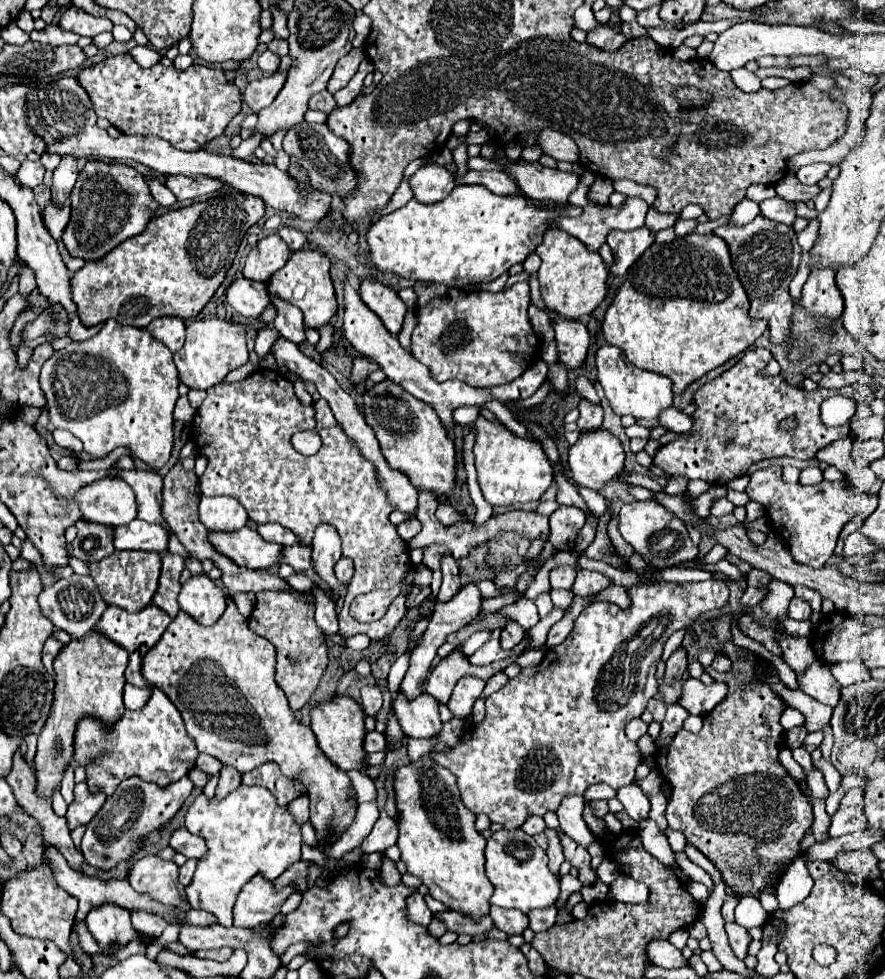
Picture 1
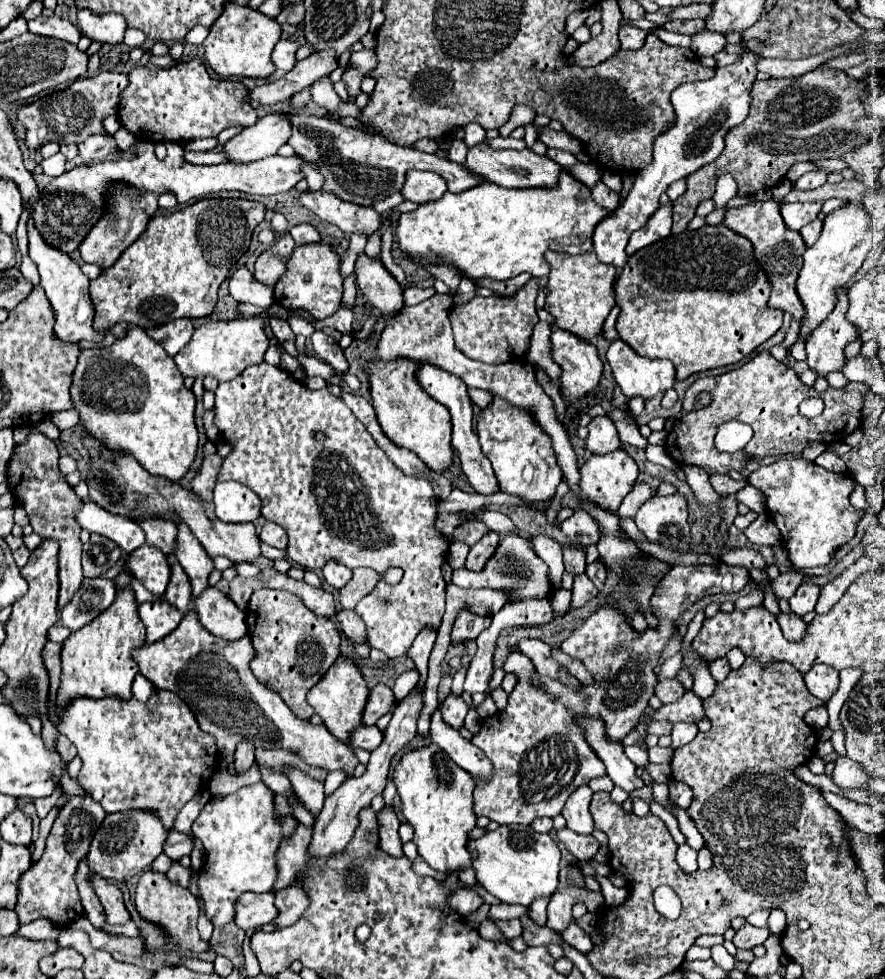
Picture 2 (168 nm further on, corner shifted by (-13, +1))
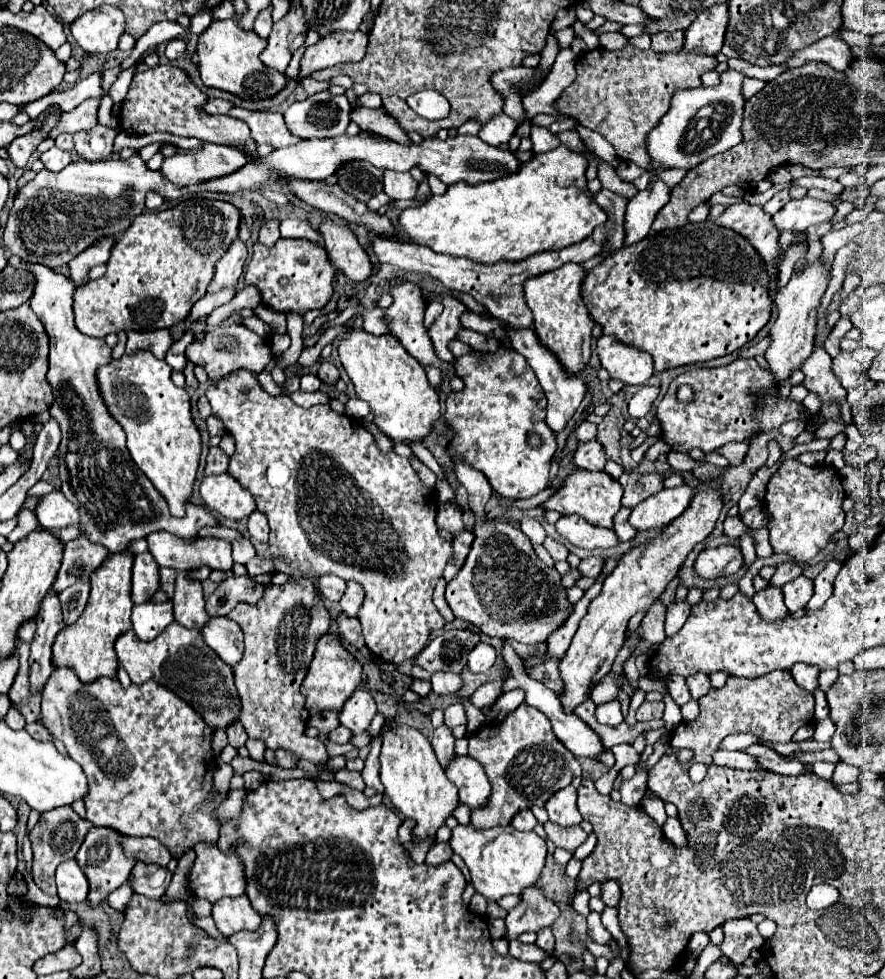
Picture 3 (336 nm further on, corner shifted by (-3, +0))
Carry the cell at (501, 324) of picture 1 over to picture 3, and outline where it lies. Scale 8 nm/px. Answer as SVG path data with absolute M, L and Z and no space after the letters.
M443 295L443 313L437 317L437 321L429 327L429 335L433 339L435 345L435 353L439 359L443 361L455 361L449 343L453 339L457 339L459 331L463 331L465 327L461 325L461 315L467 311L465 305L451 297L451 295Z

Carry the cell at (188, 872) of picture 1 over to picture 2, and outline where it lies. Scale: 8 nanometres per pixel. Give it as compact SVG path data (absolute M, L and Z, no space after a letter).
M173 862L171 868L165 872L165 876L167 876L171 882L187 888L187 886L189 886L189 880L191 880L191 870L193 870L193 868L183 868L179 862Z

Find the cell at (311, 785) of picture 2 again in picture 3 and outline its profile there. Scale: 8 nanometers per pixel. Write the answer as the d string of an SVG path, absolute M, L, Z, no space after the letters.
M247 739L247 745L245 745L251 753L251 759L255 761L265 761L265 745L261 741L255 741L255 739Z

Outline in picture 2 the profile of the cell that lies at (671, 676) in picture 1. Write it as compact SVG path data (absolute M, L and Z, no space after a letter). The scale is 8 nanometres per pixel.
M665 680L655 686L655 696L661 700L661 704L671 704L683 696L683 688L677 680Z

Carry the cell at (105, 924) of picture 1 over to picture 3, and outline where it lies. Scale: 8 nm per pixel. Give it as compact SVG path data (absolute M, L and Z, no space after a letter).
M65 861L57 867L55 873L57 879L57 891L59 891L59 899L67 901L67 903L83 903L89 895L89 881L85 877L85 873L81 871L81 867L77 865L77 861Z

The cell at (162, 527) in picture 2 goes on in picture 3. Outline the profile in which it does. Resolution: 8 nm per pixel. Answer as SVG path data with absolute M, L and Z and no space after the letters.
M157 531L145 541L159 567L199 569L201 565L209 565L211 569L229 571L233 565L231 543L225 539L205 537L201 541L185 541L171 533Z

